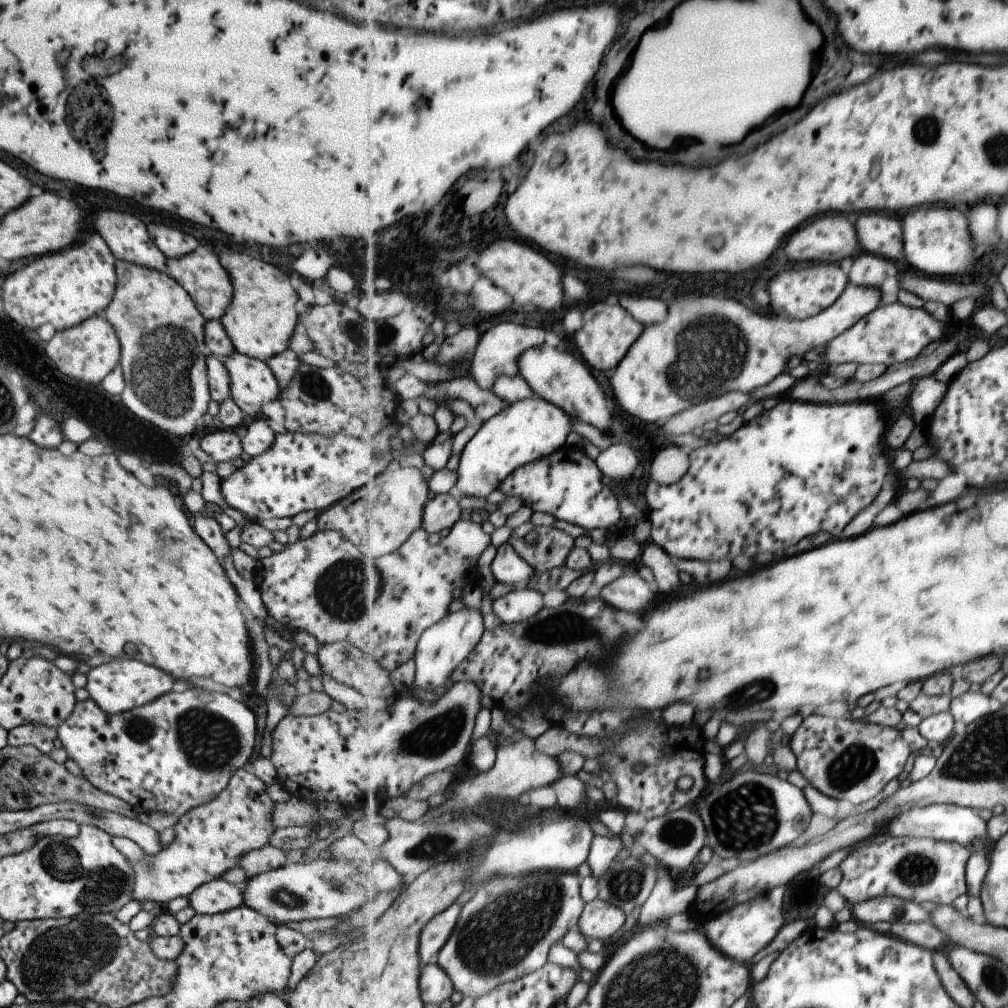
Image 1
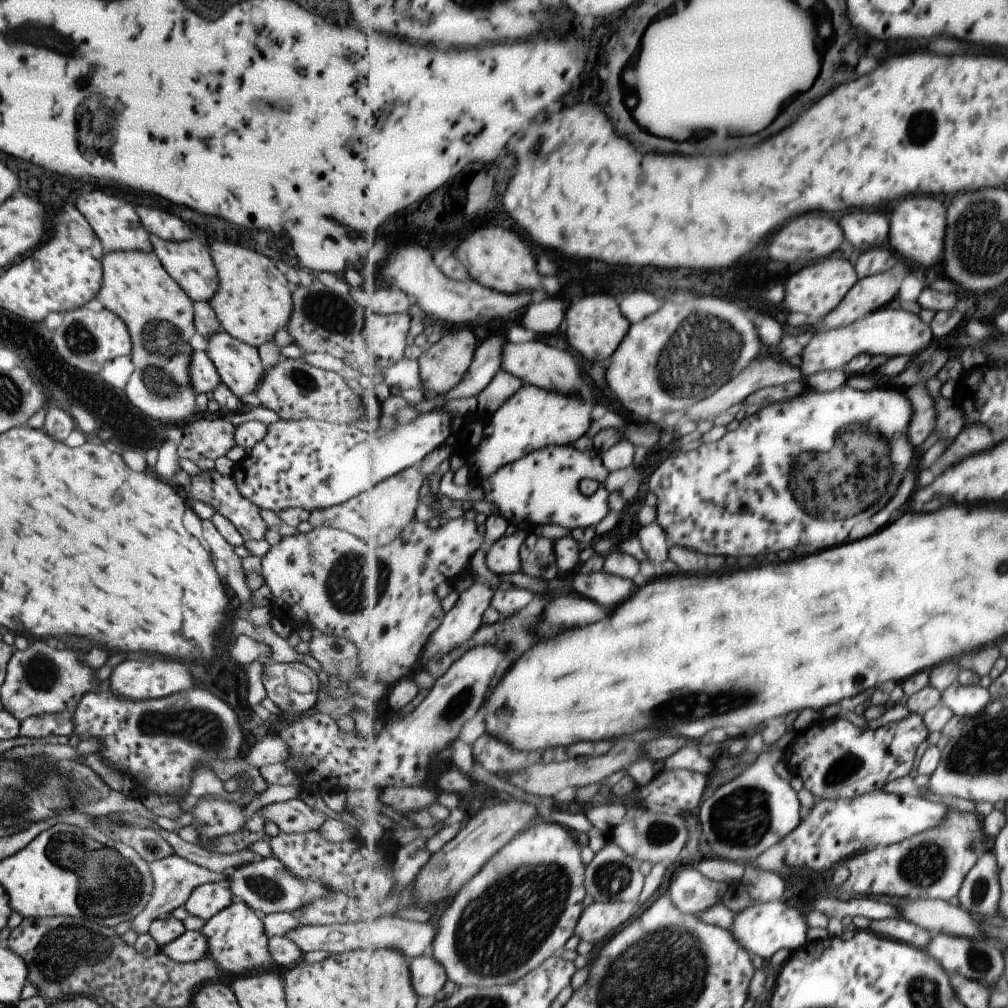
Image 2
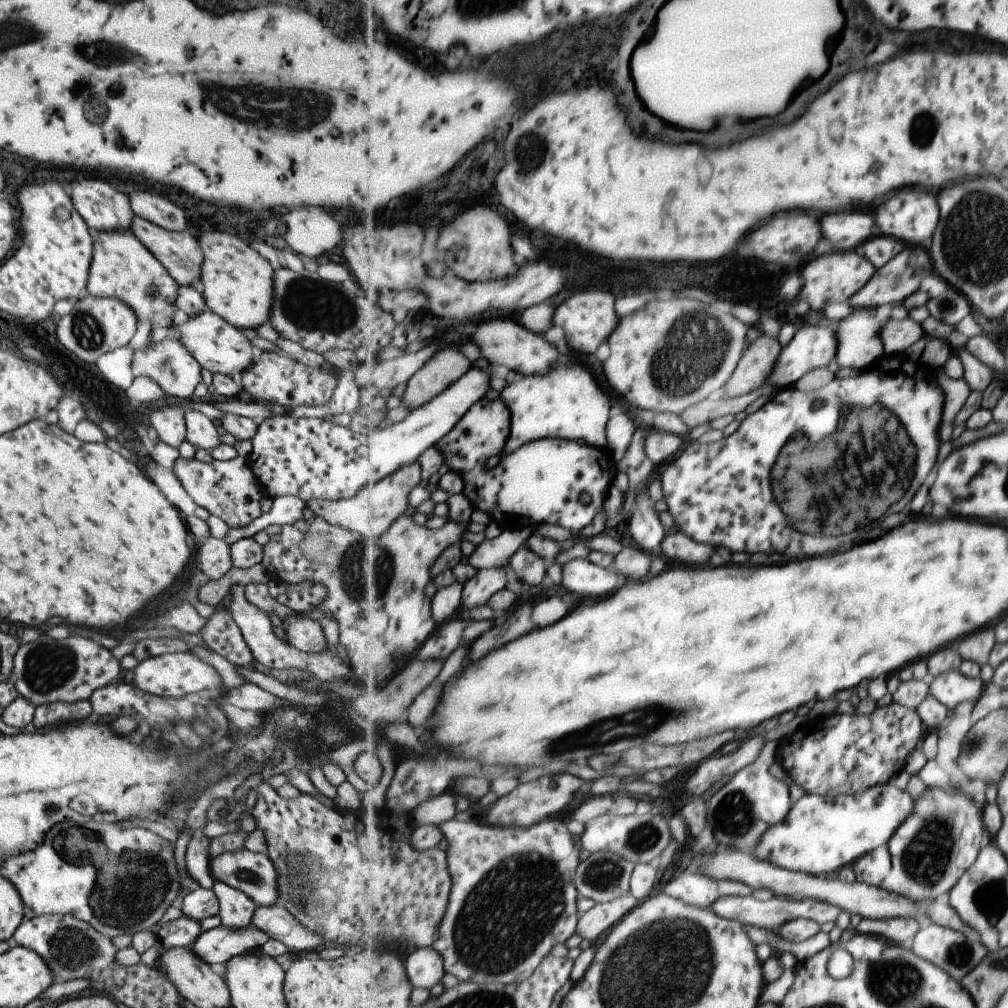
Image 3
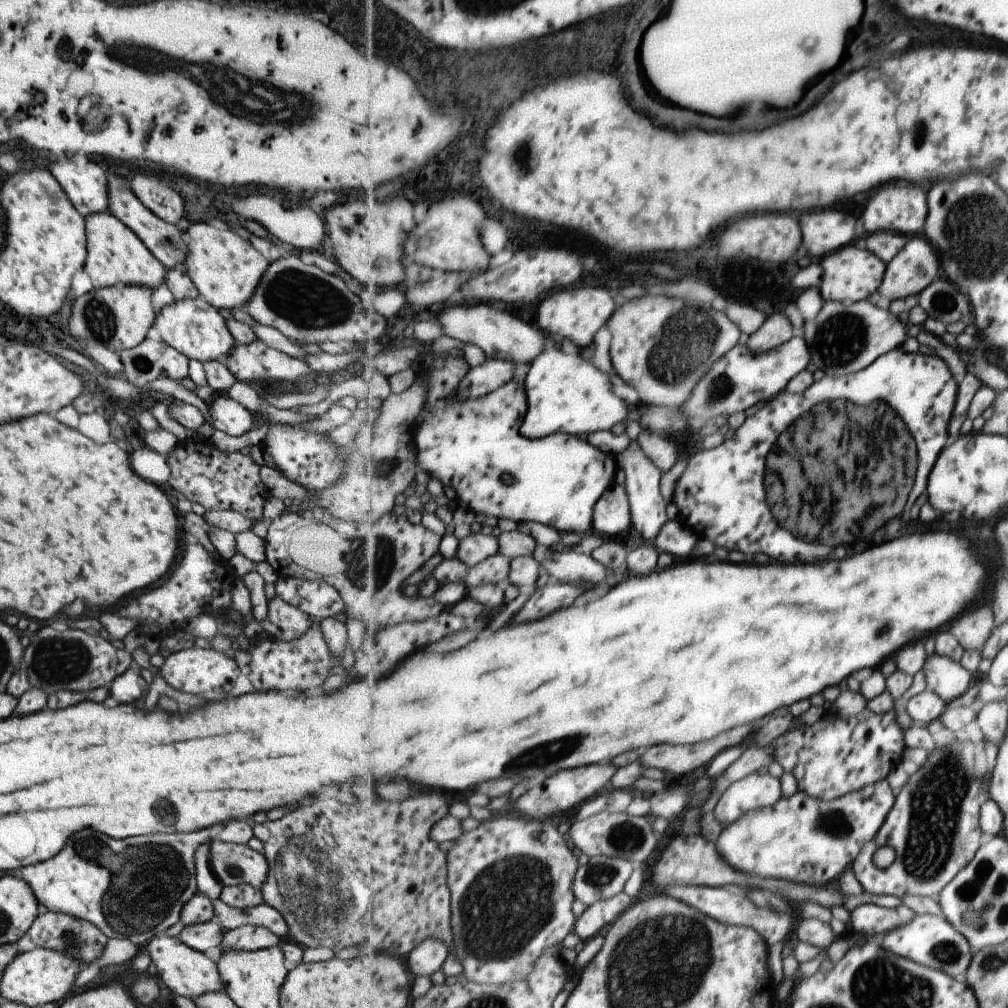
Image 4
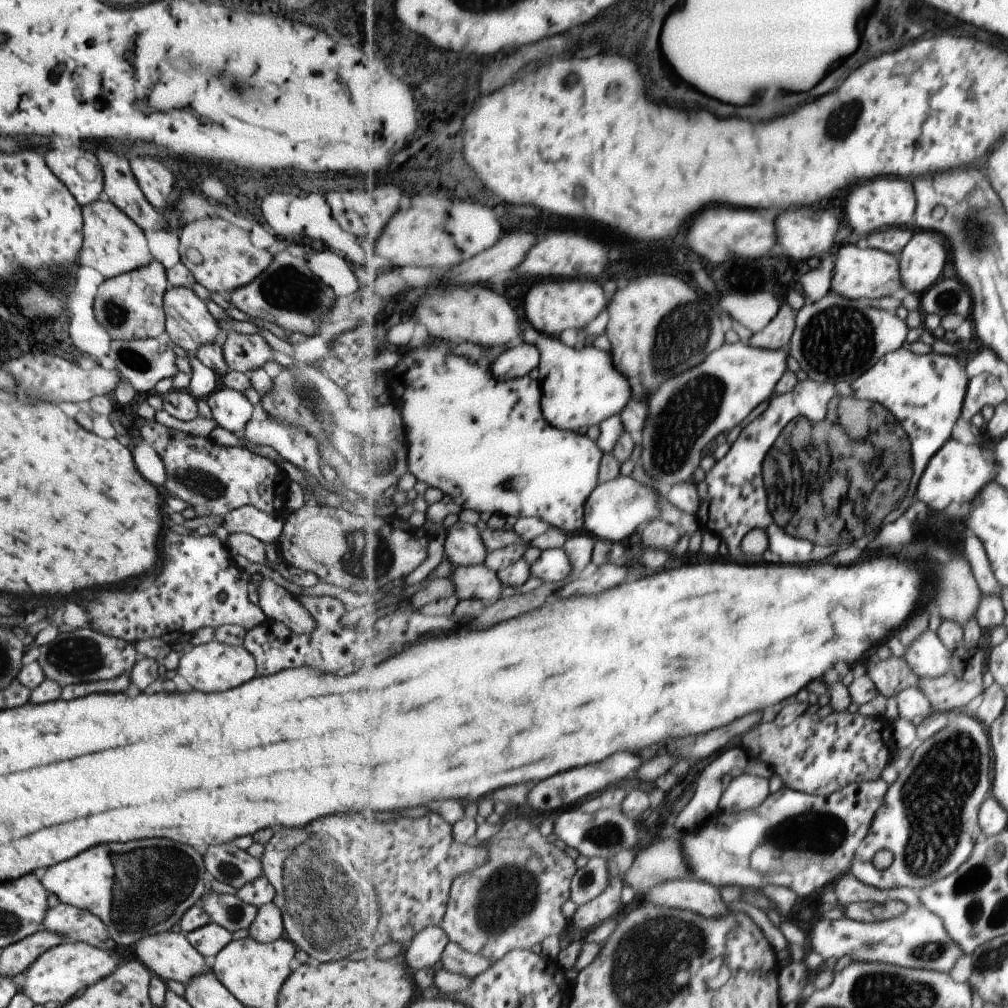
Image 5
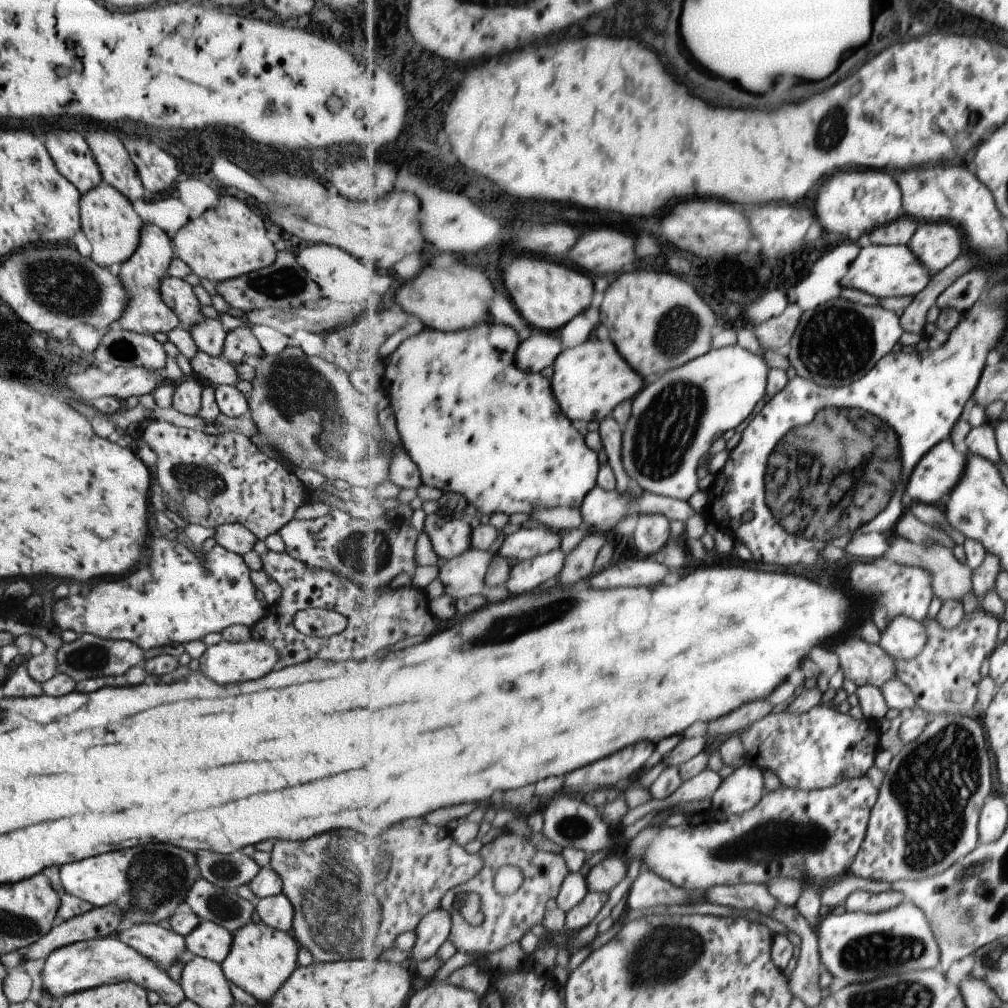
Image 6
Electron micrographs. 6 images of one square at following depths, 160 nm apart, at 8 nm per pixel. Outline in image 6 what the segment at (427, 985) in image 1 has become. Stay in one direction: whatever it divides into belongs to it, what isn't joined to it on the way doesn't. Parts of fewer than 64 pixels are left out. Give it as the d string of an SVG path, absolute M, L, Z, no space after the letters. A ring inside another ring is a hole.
M442 906L423 917L416 928L417 944L411 952L413 966L438 954L438 948L441 948L450 938L452 924L452 914L449 914Z

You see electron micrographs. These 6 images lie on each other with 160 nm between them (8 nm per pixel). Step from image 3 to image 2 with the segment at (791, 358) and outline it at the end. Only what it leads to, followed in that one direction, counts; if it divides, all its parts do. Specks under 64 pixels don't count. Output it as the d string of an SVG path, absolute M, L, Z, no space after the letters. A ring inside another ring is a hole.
M896 304L892 310L879 309L849 325L815 333L804 346L802 356L797 362L803 362L799 368L805 379L821 370L841 369L841 366L845 366L859 355L883 354L883 356L895 357L910 354L911 358L914 358L931 344L933 337L934 332L930 324Z

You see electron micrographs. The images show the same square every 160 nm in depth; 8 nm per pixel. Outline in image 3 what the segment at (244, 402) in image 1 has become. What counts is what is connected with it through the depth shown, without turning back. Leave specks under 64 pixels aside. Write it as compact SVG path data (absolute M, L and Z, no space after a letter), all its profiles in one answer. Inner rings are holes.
M206 306L196 315L190 316L184 323L169 326L179 332L177 342L185 347L185 350L193 356L201 368L213 373L230 375L231 372L241 372L251 367L257 350L251 346L249 340L239 332L232 324L225 322L220 316L211 312Z

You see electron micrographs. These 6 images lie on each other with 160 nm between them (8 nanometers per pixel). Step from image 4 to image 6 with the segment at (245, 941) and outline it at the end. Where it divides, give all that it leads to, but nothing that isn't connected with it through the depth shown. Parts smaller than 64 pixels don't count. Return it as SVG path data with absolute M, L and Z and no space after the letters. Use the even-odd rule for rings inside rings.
M283 892L258 899L254 908L264 925L291 933L293 907Z

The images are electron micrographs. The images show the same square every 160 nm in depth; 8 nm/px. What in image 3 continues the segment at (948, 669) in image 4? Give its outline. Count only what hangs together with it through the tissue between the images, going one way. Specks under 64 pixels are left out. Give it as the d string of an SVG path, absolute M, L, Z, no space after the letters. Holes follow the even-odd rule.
M948 670L939 673L931 684L932 695L946 704L950 710L965 701L975 701L985 688L980 677L969 678L960 670Z

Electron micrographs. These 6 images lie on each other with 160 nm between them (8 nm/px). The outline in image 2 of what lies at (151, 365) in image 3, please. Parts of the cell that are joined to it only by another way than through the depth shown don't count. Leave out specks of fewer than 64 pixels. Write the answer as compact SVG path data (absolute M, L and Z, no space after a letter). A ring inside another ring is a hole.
M191 351L188 362L188 379L194 394L212 392L220 378L205 351Z

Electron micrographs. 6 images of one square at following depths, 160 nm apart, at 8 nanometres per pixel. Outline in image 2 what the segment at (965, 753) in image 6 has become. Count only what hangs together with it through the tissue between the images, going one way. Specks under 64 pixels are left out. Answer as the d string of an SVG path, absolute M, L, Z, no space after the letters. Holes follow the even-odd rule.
M948 808L948 817L936 827L917 833L903 842L892 844L891 846L878 846L873 850L857 853L844 862L849 868L849 877L845 880L839 891L847 894L887 894L893 898L908 899L945 899L958 896L964 884L964 878L968 876L972 868L980 860L979 853L971 848L972 844L977 844L983 838L983 826L977 813L955 810Z

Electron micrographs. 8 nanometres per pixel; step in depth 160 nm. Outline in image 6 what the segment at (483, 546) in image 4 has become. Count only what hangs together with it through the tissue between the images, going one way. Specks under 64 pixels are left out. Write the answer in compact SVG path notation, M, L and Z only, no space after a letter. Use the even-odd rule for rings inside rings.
M439 512L427 515L423 532L439 559L452 559L472 546L472 528L467 519L443 517Z

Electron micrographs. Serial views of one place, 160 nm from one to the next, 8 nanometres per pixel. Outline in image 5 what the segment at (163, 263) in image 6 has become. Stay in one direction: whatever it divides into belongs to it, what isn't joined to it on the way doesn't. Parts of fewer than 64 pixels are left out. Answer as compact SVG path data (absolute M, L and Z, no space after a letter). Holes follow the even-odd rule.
M151 259L143 266L104 279L93 297L93 316L111 339L157 339L165 334L162 296L168 286L164 266L157 259Z

